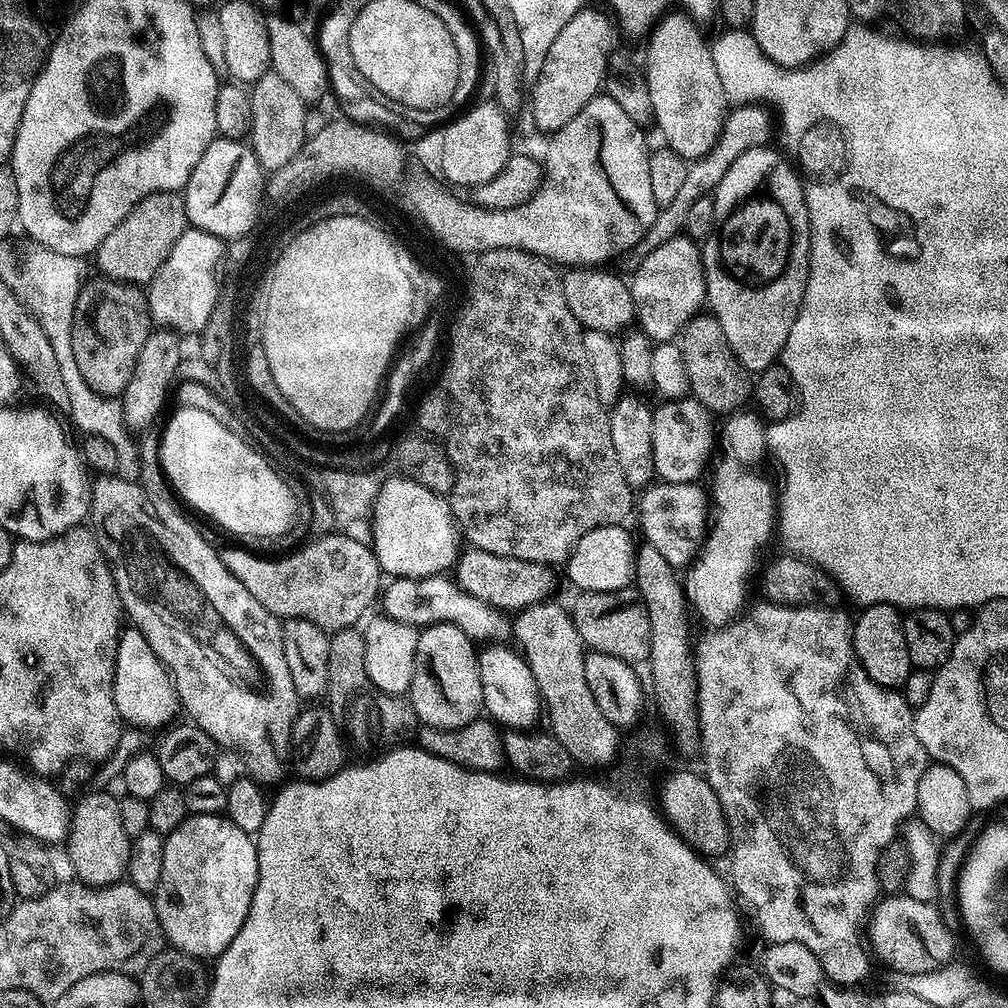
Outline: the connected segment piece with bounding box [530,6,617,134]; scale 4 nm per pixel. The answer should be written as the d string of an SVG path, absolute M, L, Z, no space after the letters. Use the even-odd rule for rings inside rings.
M591 6L581 8L574 18L570 18L570 22L566 22L566 26L562 26L558 38L554 38L554 43L550 45L543 70L534 82L536 89L530 92L530 115L535 127L541 128L545 134L557 132L566 126L566 122L570 122L570 118L574 118L582 106L601 95L608 55L617 43L616 32L608 21L609 13L604 12Z

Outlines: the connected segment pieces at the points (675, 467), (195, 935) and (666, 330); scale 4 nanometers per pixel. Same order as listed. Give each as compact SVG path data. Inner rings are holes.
M664 400L652 408L654 430L654 470L656 476L666 484L690 484L699 481L700 474L708 460L708 454L714 448L713 413L697 400Z
M224 814L189 815L173 832L164 836L162 878L156 887L154 899L165 941L175 951L195 956L204 962L219 958L226 946L234 942L234 934L242 930L242 922L246 922L246 914L250 914L250 902L254 898L257 882L258 854L255 839L249 833L238 830L238 826L234 826L234 822Z
M687 234L675 236L639 261L635 268L636 273L630 276L636 307L635 323L653 342L675 341L686 322L690 322L706 304L708 291L701 245Z

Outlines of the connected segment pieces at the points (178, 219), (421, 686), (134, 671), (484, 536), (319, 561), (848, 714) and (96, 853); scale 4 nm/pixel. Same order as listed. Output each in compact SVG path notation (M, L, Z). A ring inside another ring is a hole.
M155 192L142 198L142 202L138 202L138 206L130 210L130 214L126 214L126 218L122 218L122 222L110 230L110 234L106 234L106 238L102 238L94 259L107 279L147 286L187 227L189 222L183 195L180 192Z
M429 624L419 629L418 654L414 654L414 678L406 696L421 725L454 730L477 719L484 708L478 648L453 624Z
M131 626L121 631L116 650L114 702L120 711L121 721L141 730L158 728L162 724L169 725L176 712L178 713L176 687L172 684L172 675L156 657L154 650L150 650L150 642L146 642L144 635Z
M520 248L514 252L493 252L481 261L481 267L477 269L472 303L468 305L468 312L464 313L464 318L456 327L449 380L453 396L456 396L456 405L459 407L459 420L462 422L454 431L454 438L446 444L448 460L456 475L450 493L450 503L459 535L478 550L545 566L563 565L578 538L582 538L582 534L590 534L590 530L598 526L623 525L624 519L634 512L634 490L626 482L622 466L618 466L618 454L614 454L614 441L610 438L609 409L604 408L602 402L598 402L598 389L594 386L594 373L590 370L590 357L586 354L586 330L580 325L578 318L574 318L570 306L566 306L561 273L556 273L551 266L553 267L547 259L524 252Z
M345 534L320 536L317 540L311 540L304 544L309 543L305 548L300 546L287 554L280 554L284 556L278 557L277 560L267 560L264 556L258 556L262 554L257 554L247 547L223 549L220 557L226 570L230 570L230 574L234 574L234 578L238 578L238 582L242 582L242 586L246 586L246 590L250 590L250 594L254 594L254 598L258 598L258 602L262 602L262 606L270 610L270 614L281 618L308 619L327 634L359 625L365 619L364 611L371 604L377 603L382 592L382 573L376 553L367 543L355 541Z
M763 602L757 608L751 610L751 608L735 622L725 625L722 629L713 631L714 633L710 638L701 642L698 652L697 648L694 654L694 665L695 665L695 683L696 690L708 690L708 684L712 682L718 682L720 676L738 676L738 680L772 680L772 678L782 678L786 682L786 726L784 726L784 732L780 736L774 736L774 744L768 742L768 744L746 744L746 746L740 746L738 750L742 752L732 752L730 760L726 754L702 754L702 775L708 780L710 786L713 788L714 793L717 794L718 800L721 803L722 810L725 812L726 822L729 826L729 834L731 836L731 849L730 859L732 858L732 880L730 876L730 884L734 889L735 895L739 897L741 901L745 900L750 907L756 911L756 924L760 927L760 932L765 936L765 941L781 944L782 942L798 942L802 946L806 946L806 950L810 950L818 958L818 962L824 967L824 974L829 980L835 982L840 986L860 986L864 979L868 976L868 971L872 968L872 962L874 963L873 957L870 955L869 945L866 943L866 921L871 917L873 909L876 907L878 901L881 899L882 891L879 884L879 856L882 854L884 848L892 840L897 839L898 832L896 827L903 825L905 821L909 819L916 812L916 799L918 798L918 778L922 778L922 774L928 769L929 758L926 754L926 750L922 746L922 742L918 742L918 734L914 730L914 722L912 717L914 710L903 698L903 695L899 691L882 688L880 685L873 682L873 680L866 674L866 670L858 662L856 657L856 651L852 645L852 625L853 621L848 620L848 616L844 613L844 610L840 608L817 608L815 606L789 606L786 604L774 604L771 602Z
M86 791L84 797L81 798L77 804L74 804L72 808L72 826L70 829L69 837L66 841L66 847L68 847L68 856L72 859L72 868L76 871L75 879L77 881L83 882L85 884L91 884L93 886L99 886L101 884L119 884L125 879L126 873L128 871L128 863L130 862L130 850L132 849L132 840L126 834L126 830L122 830L122 810L120 809L120 801L114 795L111 796L111 791Z

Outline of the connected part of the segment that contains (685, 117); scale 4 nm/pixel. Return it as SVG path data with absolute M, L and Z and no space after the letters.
M675 11L661 15L652 24L646 36L648 53L642 56L642 67L646 82L650 86L654 124L660 127L660 132L664 135L663 143L676 151L681 158L691 162L710 154L714 142L718 142L718 134L724 125L724 117L729 111L730 101L722 90L722 78L718 78L718 69L714 67L712 48L700 33L701 25L683 11Z

